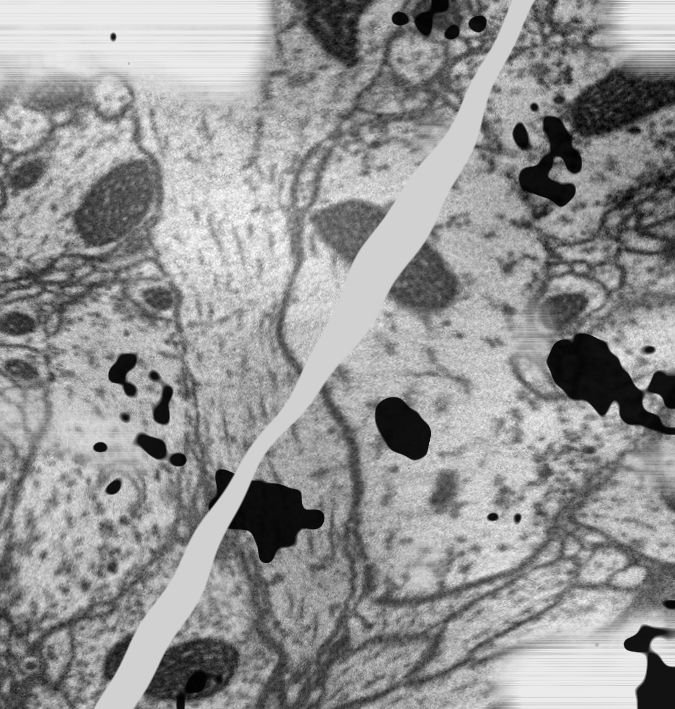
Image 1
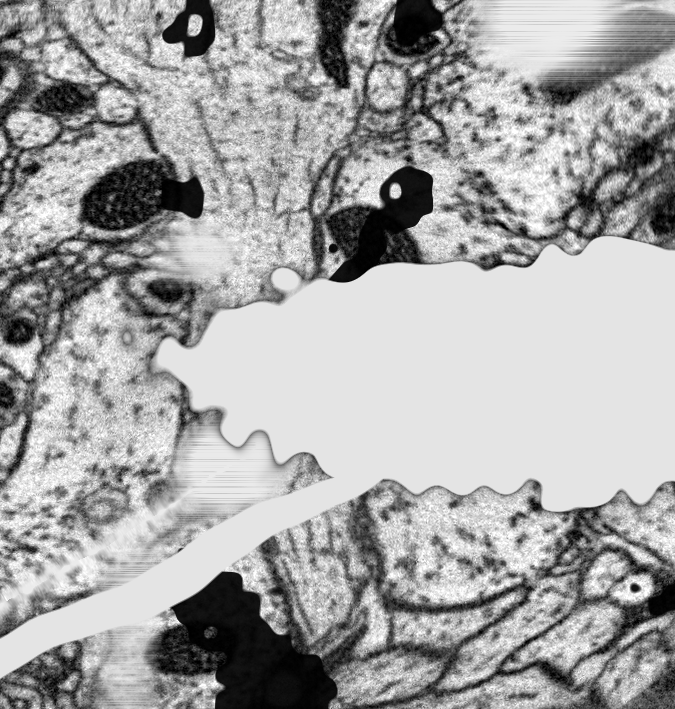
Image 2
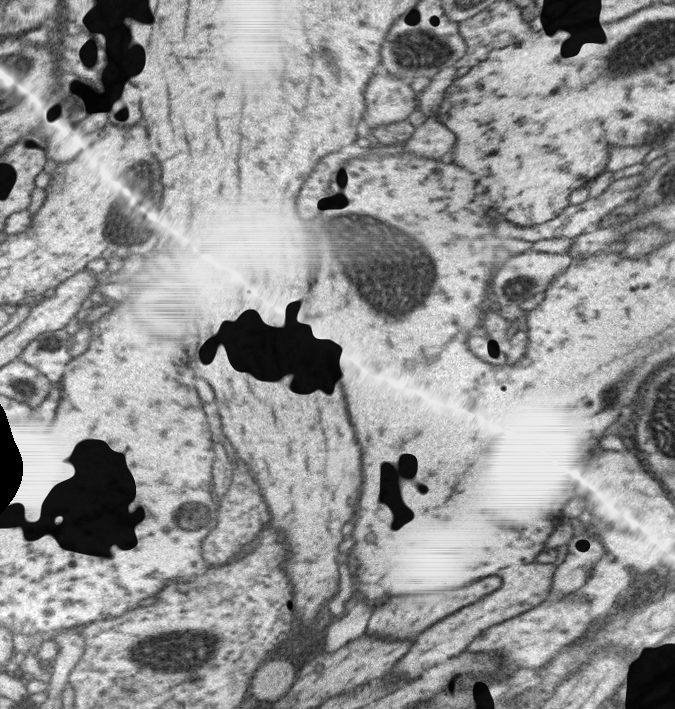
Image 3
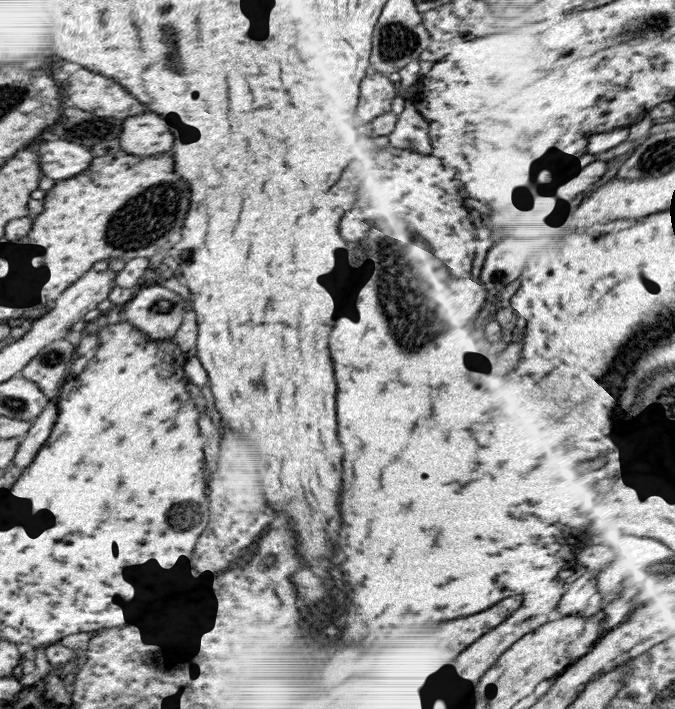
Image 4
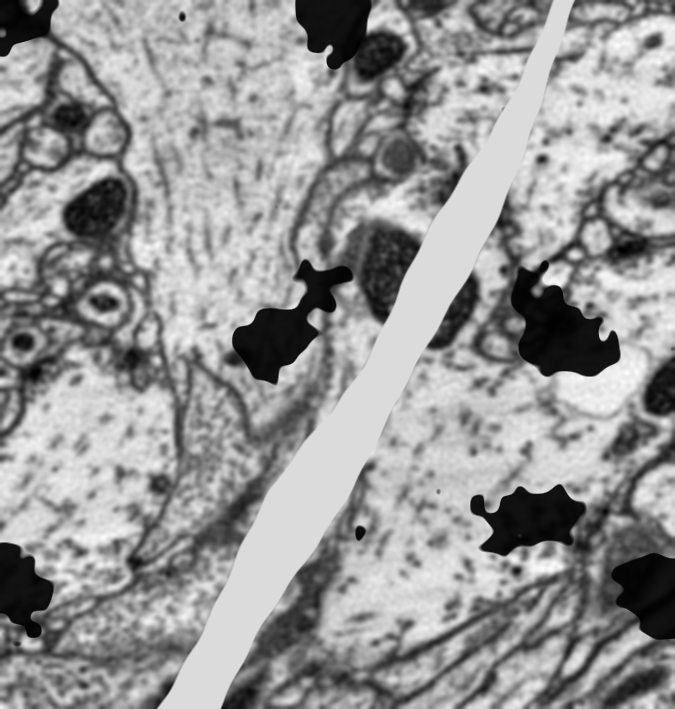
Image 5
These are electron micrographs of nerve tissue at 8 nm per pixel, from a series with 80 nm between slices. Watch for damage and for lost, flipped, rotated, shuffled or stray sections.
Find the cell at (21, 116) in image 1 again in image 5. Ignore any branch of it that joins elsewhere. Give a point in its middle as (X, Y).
(44, 149)

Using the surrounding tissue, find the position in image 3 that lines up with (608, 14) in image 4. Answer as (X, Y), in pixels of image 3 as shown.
(625, 26)

